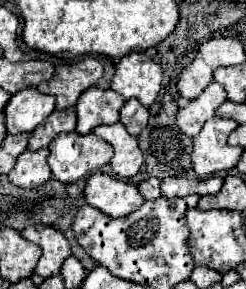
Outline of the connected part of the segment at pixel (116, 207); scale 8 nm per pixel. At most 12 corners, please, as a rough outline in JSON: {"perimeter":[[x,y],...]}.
{"perimeter":[[102,172],[84,198],[112,218],[144,204],[136,186]]}

